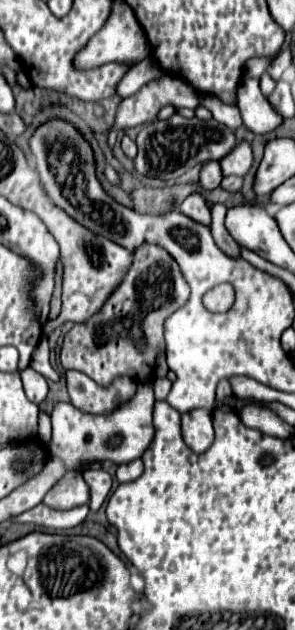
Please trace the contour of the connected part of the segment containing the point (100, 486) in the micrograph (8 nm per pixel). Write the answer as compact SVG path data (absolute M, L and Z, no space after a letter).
M86 471L86 483L90 487L90 509L98 511L112 489L112 477L106 471Z

